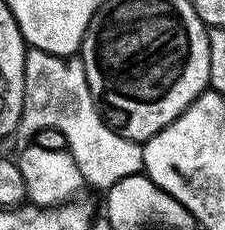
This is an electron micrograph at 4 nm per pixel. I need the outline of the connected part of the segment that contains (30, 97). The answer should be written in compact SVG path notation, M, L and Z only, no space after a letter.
M28 48L26 50L25 55L25 63L24 63L24 105L23 111L21 112L21 124L17 126L16 136L20 137L29 137L25 139L33 139L36 138L37 133L39 131L43 131L44 129L54 129L55 131L63 131L63 139L65 140L65 147L68 149L69 154L73 156L75 159L75 163L79 167L79 171L83 175L83 179L85 180L85 185L91 187L94 185L95 188L101 189L101 191L108 191L115 183L119 183L119 179L127 179L131 175L135 175L136 173L142 172L144 163L145 163L145 151L142 145L142 142L132 141L131 139L127 139L123 135L119 135L115 132L110 125L106 123L105 120L101 117L97 105L94 103L93 96L91 95L90 87L87 86L87 77L86 71L83 67L80 58L72 57L72 58L63 58L57 57L49 52L43 52L41 49Z

